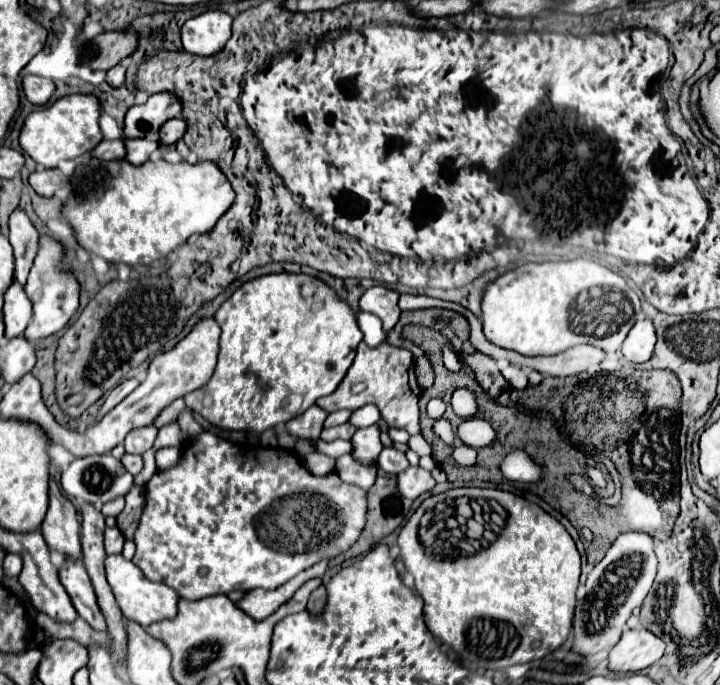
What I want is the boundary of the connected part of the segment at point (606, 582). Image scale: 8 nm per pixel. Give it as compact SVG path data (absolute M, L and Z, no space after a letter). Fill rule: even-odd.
M623 533L615 539L601 563L597 563L587 577L587 597L583 607L575 611L573 631L575 641L571 651L581 657L593 657L609 645L613 647L631 617L633 609L639 607L655 579L657 559L653 551L653 539L647 533Z

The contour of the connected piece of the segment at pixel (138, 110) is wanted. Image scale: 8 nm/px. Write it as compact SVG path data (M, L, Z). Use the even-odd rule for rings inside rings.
M155 93L143 105L133 105L125 115L123 135L127 139L147 137L159 139L159 129L165 121L179 117L183 111L183 101L175 93Z

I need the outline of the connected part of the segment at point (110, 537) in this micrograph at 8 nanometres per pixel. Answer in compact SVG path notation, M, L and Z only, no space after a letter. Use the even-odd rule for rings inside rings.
M117 527L115 529L105 529L105 551L107 551L107 555L121 553L123 543L125 543L125 537L121 535L121 531Z

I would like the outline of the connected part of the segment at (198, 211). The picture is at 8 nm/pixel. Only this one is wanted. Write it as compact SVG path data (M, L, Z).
M91 157L89 163L83 163L75 169L69 179L71 195L63 203L63 217L71 225L77 243L91 251L93 255L105 259L109 265L143 265L155 263L161 257L167 257L177 245L185 243L193 233L207 233L213 229L217 219L233 203L233 189L225 175L213 163L167 163L167 161L147 161L143 165L131 165L125 159L101 161Z

